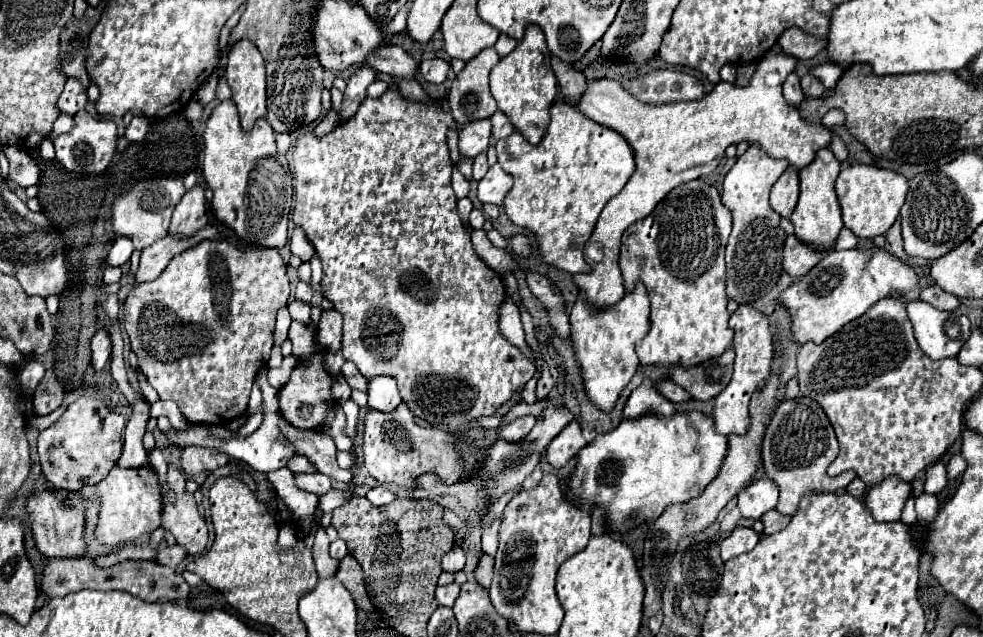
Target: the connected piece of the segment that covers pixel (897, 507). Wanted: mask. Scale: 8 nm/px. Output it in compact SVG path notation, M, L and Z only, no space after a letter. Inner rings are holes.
M897 477L885 479L865 495L867 511L873 515L875 521L897 521L901 517L901 509L909 493L911 493L909 483Z

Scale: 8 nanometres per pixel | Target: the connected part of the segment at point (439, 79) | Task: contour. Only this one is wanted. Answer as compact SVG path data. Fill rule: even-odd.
M439 57L427 59L427 61L421 61L419 71L429 83L443 83L447 73L449 73L449 63L445 59L439 59Z

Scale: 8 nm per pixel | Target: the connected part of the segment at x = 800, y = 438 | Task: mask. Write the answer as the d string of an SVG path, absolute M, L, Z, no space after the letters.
M811 397L783 399L765 431L763 441L765 473L769 479L777 483L781 491L775 509L783 515L795 515L803 495L835 493L837 489L847 487L855 479L855 473L841 473L837 477L829 477L825 473L825 469L837 457L837 453L839 443L821 405Z

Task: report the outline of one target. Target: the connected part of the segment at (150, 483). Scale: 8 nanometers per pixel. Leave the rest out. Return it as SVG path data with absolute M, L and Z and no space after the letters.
M115 465L113 471L109 471L109 475L93 489L93 495L89 499L99 503L99 515L93 535L99 543L111 549L135 543L141 535L161 527L163 497L161 497L161 483L153 467L125 469Z

